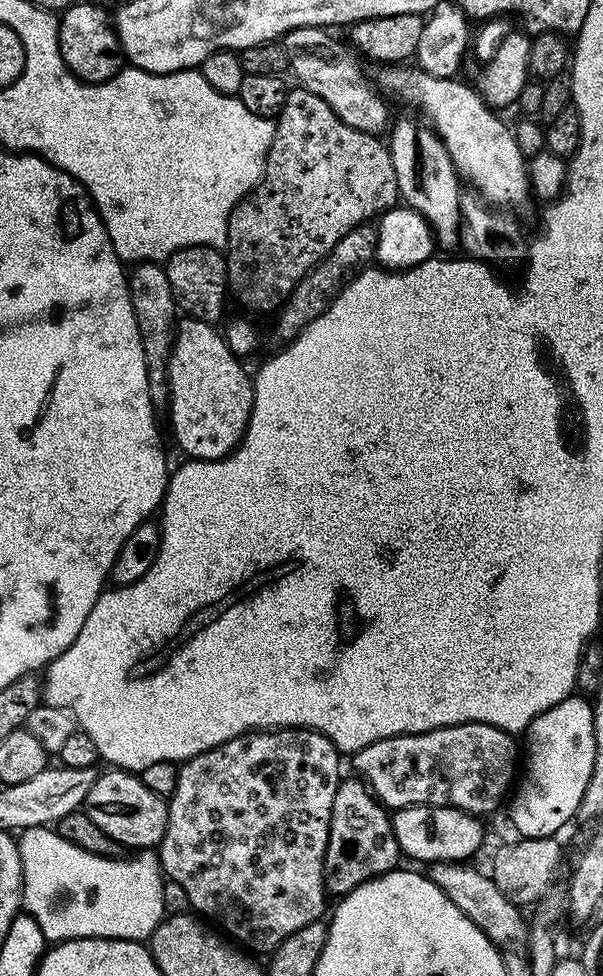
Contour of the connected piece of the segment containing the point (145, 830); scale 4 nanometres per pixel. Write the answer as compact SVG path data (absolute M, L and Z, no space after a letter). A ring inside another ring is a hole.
M104 770L97 775L90 794L84 799L86 814L94 826L106 830L114 842L128 850L152 850L159 845L168 825L168 800L154 794L140 780L139 775L123 770Z

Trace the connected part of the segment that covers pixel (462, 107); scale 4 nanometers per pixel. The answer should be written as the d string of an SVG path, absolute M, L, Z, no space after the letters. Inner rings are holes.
M410 66L385 67L385 72L380 76L379 87L389 97L397 96L398 99L420 108L421 114L426 118L424 120L449 151L459 179L464 182L469 180L477 188L472 187L480 200L504 210L516 208L530 200L528 160L522 150L518 150L515 131L509 125L507 128L496 117L499 115L488 107L479 91L473 85L471 88L470 85L463 84L460 78L434 78L421 72L419 67L406 67Z

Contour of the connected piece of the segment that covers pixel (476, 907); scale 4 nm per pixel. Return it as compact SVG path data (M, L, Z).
M441 862L431 865L426 875L434 882L434 886L438 886L438 890L442 890L442 894L446 894L446 898L450 898L450 902L454 902L454 906L458 906L458 910L462 910L462 914L466 914L466 918L470 918L470 922L474 922L474 926L478 926L478 930L482 930L482 934L486 934L486 938L492 940L493 944L523 945L527 941L530 924L524 921L524 916L520 913L523 912L521 905L515 904L498 890L487 871L479 872L478 869L471 868L472 866L468 862Z

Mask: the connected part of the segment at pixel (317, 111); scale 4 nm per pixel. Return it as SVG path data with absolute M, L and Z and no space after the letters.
M301 86L293 87L288 93L275 125L276 137L272 139L259 184L245 195L244 199L237 204L236 209L228 216L228 242L226 245L228 287L234 300L236 296L237 302L245 304L252 312L273 311L272 313L275 313L295 292L301 278L311 268L315 268L325 256L328 256L330 250L334 250L334 246L338 246L338 242L342 238L346 238L346 234L350 234L350 230L354 230L360 224L375 221L383 216L389 208L397 207L398 201L401 199L389 145L379 136L371 136L362 130L354 130L354 126L346 126L342 122L342 118L338 118L338 114L334 114L334 110L330 110L330 106L326 106L326 102L322 102L322 98L317 94L310 93Z

